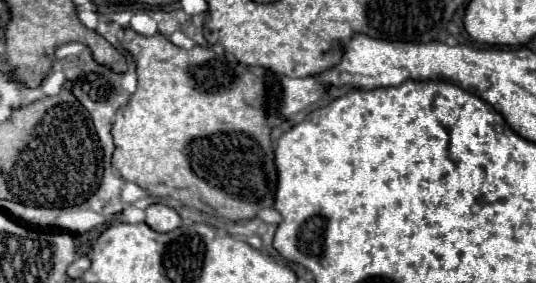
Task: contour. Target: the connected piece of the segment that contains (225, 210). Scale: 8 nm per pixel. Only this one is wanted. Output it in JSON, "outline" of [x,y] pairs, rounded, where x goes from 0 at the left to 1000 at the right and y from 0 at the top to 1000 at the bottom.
{"outline":[[[231,102],[228,166],[250,201],[257,314],[246,329],[231,392],[216,399],[209,442],[213,548],[209,590],[235,640],[254,647],[284,696],[321,696],[347,731],[414,767],[425,781],[459,781],[478,767],[481,739],[511,724],[515,590],[504,449],[496,435],[493,286],[433,201],[407,201],[388,166],[340,173],[306,124],[257,124]]]}

